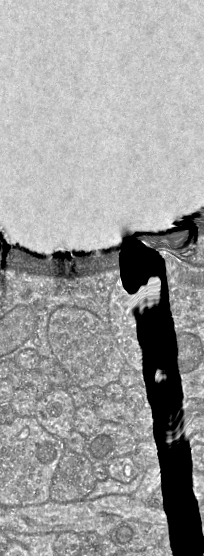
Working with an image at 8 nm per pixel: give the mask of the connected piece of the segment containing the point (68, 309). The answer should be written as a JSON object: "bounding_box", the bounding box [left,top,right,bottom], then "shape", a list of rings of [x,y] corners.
{"bounding_box":[47,306,126,390],"shape":[[[72,306],[59,307],[49,318],[47,335],[53,356],[68,372],[71,383],[86,390],[91,387],[104,389],[110,383],[118,382],[126,363],[111,332],[109,314],[108,321],[103,321],[100,317],[87,309]]]}

